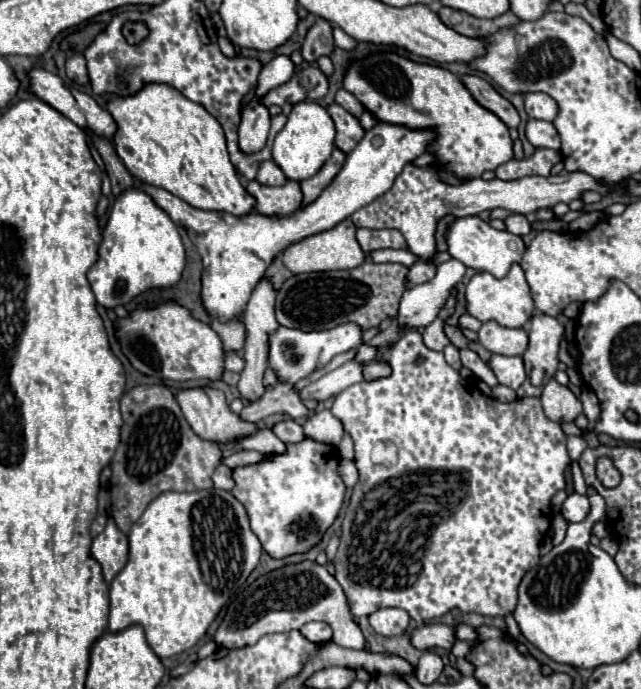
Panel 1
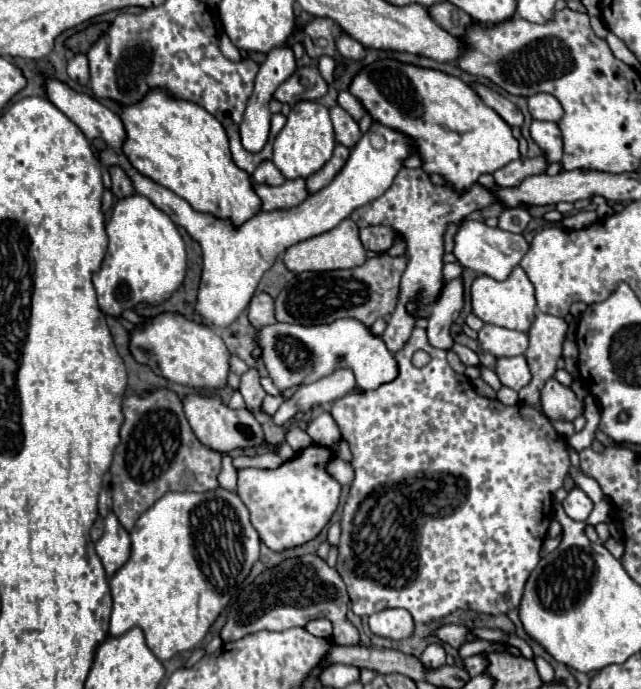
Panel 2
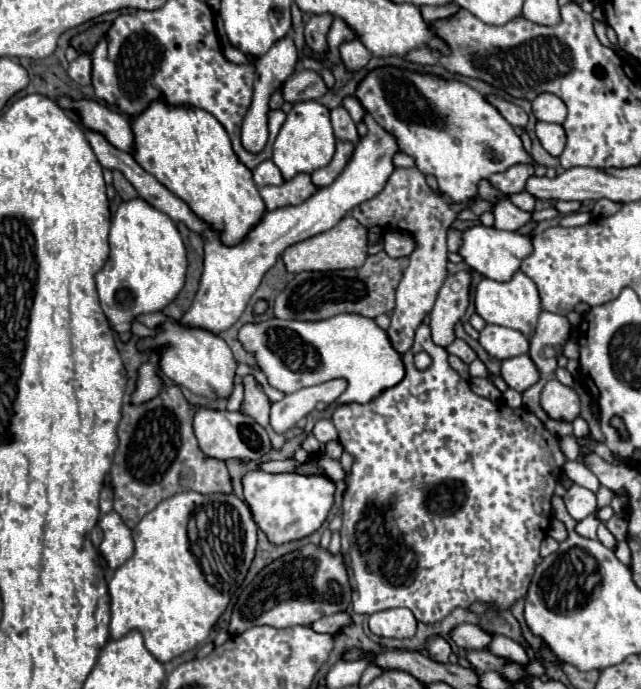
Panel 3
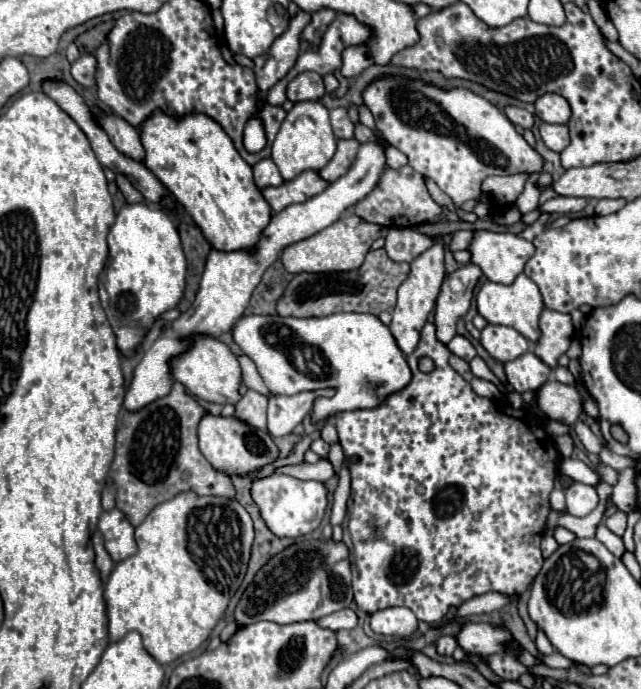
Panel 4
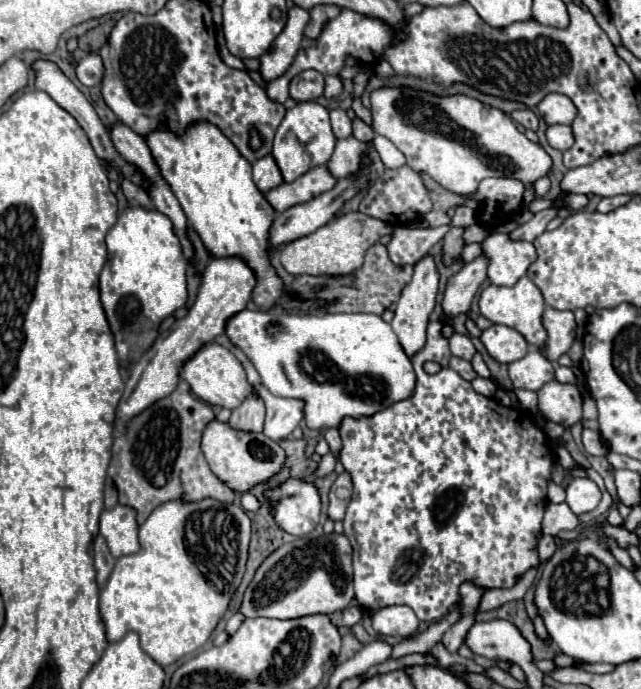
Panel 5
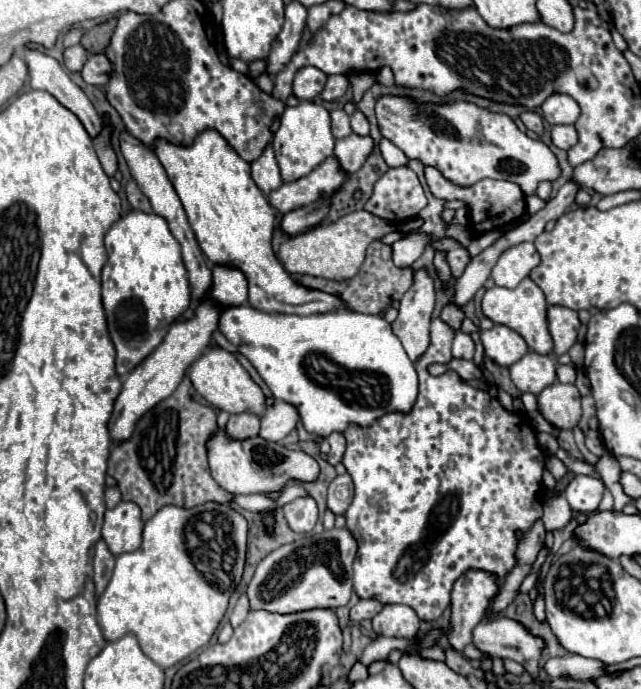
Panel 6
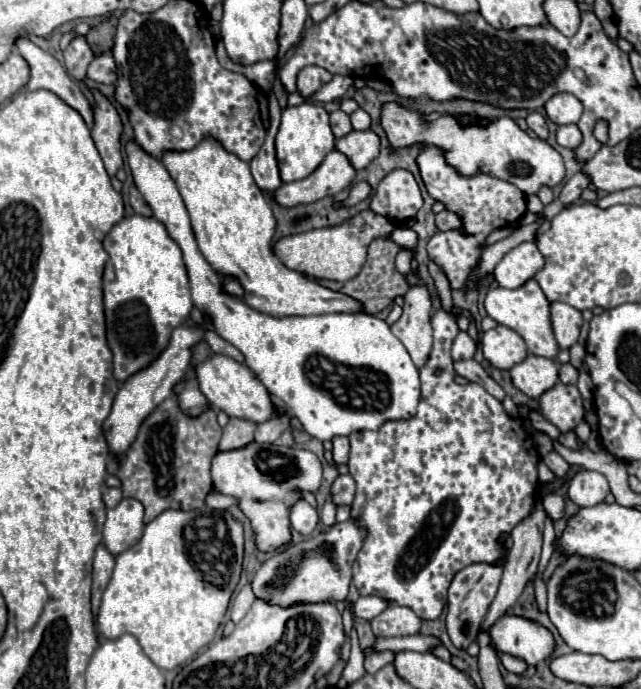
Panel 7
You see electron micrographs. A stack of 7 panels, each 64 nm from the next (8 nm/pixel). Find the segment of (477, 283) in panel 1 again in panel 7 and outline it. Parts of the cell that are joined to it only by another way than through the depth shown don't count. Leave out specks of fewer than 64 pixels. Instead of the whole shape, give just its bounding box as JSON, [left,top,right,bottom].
[486,280,558,358]

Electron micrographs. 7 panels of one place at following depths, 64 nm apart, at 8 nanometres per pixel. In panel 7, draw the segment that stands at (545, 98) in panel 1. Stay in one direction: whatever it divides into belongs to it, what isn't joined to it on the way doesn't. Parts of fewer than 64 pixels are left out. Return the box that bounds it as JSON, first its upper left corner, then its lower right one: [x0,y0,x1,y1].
[546,94,582,124]

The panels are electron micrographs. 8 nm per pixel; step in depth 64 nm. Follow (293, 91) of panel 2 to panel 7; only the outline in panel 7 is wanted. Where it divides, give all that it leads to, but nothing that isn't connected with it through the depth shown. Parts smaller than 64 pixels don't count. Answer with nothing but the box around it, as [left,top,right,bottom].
[298,66,332,98]

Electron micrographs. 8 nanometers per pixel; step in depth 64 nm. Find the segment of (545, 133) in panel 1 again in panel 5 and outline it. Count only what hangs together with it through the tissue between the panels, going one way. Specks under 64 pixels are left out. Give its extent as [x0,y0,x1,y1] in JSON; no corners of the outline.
[546,126,574,150]

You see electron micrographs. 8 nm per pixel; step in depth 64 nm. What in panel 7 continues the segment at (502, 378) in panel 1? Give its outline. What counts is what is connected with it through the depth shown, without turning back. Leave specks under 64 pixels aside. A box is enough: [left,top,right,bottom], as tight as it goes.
[510,354,558,398]

